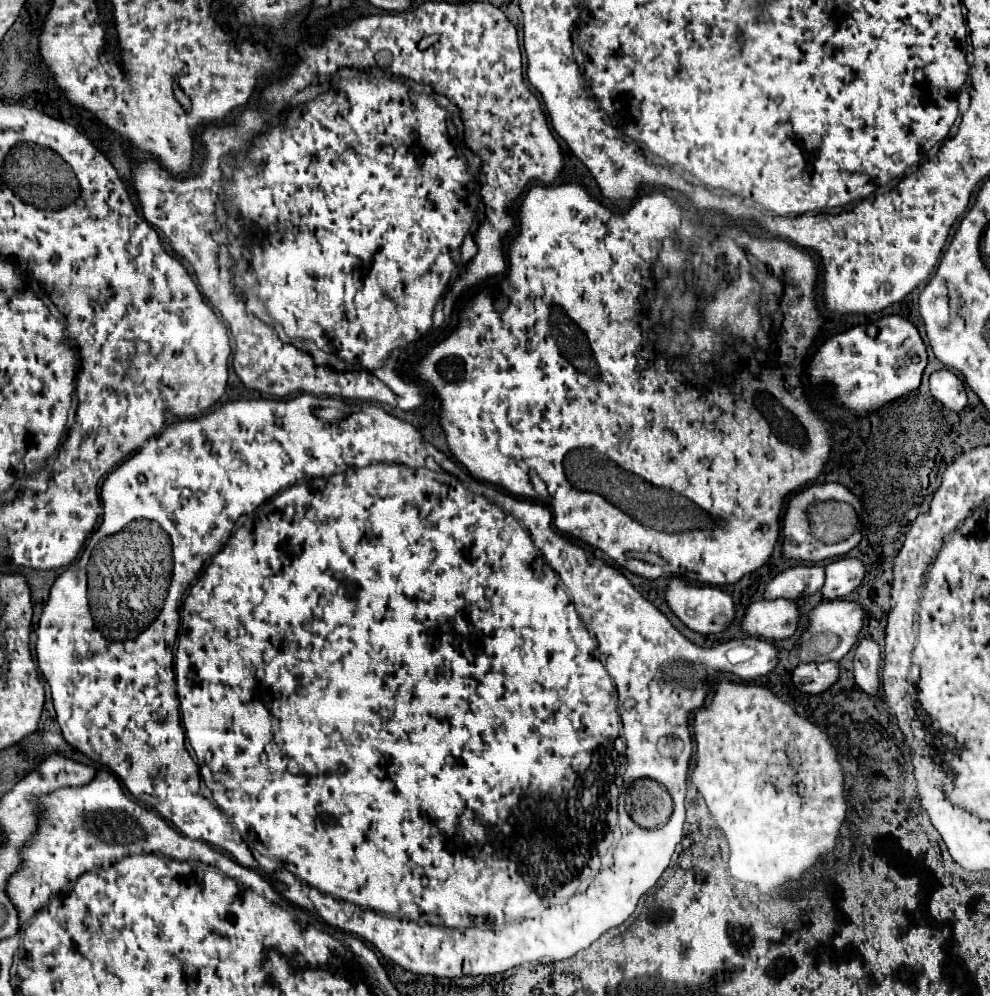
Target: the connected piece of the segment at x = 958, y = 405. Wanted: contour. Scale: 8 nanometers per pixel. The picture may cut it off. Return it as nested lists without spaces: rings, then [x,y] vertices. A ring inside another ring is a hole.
[[[937,370],[929,378],[931,394],[939,400],[945,408],[959,412],[967,404],[967,392],[963,380],[951,370]]]

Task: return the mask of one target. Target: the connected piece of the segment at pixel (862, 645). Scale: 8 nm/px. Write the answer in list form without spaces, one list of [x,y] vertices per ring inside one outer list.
[[[861,638],[853,656],[853,676],[857,686],[867,694],[877,694],[879,668],[881,668],[879,646],[869,638]]]

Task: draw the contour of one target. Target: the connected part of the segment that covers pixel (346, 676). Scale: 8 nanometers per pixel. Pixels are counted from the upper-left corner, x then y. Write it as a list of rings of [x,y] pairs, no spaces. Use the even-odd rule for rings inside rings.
[[[301,394],[301,396],[297,396],[297,398],[291,398],[291,400],[270,400],[270,399],[264,399],[264,398],[259,398],[259,399],[239,399],[239,400],[237,400],[237,402],[227,402],[227,404],[223,404],[223,406],[219,406],[219,408],[215,408],[215,410],[213,410],[213,412],[207,412],[207,414],[203,414],[203,416],[199,416],[199,418],[191,418],[191,420],[181,420],[181,422],[175,422],[175,424],[171,424],[171,426],[167,426],[167,428],[165,428],[165,430],[163,430],[163,432],[161,432],[161,434],[159,434],[159,436],[155,436],[155,438],[153,438],[153,440],[147,440],[147,444],[145,444],[145,446],[143,446],[143,448],[141,448],[141,450],[139,450],[139,452],[135,452],[135,454],[133,454],[133,456],[131,456],[131,458],[129,458],[129,460],[125,460],[125,462],[123,462],[123,464],[121,464],[121,466],[117,466],[117,468],[115,468],[115,470],[113,470],[113,472],[111,472],[111,474],[109,474],[109,476],[107,476],[107,478],[105,478],[105,482],[103,482],[103,486],[101,486],[101,502],[103,502],[103,522],[101,522],[101,526],[99,526],[99,528],[97,528],[97,530],[95,530],[95,532],[93,532],[93,534],[91,534],[91,538],[89,538],[89,542],[87,542],[87,544],[85,544],[85,548],[83,548],[83,552],[81,552],[81,556],[79,556],[79,560],[77,560],[77,568],[79,568],[79,572],[63,572],[63,574],[61,574],[61,576],[59,576],[59,578],[57,578],[57,580],[55,580],[55,584],[53,584],[53,588],[51,588],[51,594],[49,594],[49,600],[47,600],[47,604],[45,604],[45,608],[43,608],[43,614],[41,614],[41,620],[39,620],[39,628],[37,628],[37,646],[35,646],[35,650],[37,650],[37,664],[39,664],[39,672],[41,672],[41,674],[43,674],[43,678],[45,678],[45,680],[47,680],[47,684],[49,684],[49,688],[51,688],[51,694],[53,694],[53,704],[55,704],[55,712],[57,712],[57,722],[59,722],[59,726],[61,726],[61,730],[63,730],[63,738],[65,738],[65,740],[67,740],[67,742],[69,742],[69,744],[71,744],[71,746],[73,746],[73,748],[77,748],[77,750],[79,750],[79,752],[83,752],[83,754],[85,754],[85,756],[89,756],[89,758],[91,758],[91,760],[95,760],[95,762],[99,762],[99,764],[101,764],[101,766],[105,766],[105,768],[107,768],[107,770],[113,770],[113,774],[115,774],[115,776],[117,776],[117,778],[121,778],[121,782],[123,782],[123,784],[125,784],[125,786],[127,786],[127,790],[129,790],[129,792],[131,792],[131,794],[133,794],[133,796],[135,796],[135,798],[137,798],[137,802],[139,802],[139,804],[143,804],[143,806],[145,806],[145,808],[151,808],[151,810],[153,810],[153,808],[155,808],[155,810],[157,810],[157,812],[159,812],[159,814],[161,814],[161,816],[163,816],[163,818],[165,818],[165,820],[167,820],[167,816],[171,816],[171,822],[173,822],[173,824],[175,824],[175,828],[177,828],[177,830],[179,830],[179,832],[183,832],[183,834],[185,834],[185,836],[187,836],[187,838],[191,838],[191,840],[203,840],[203,842],[207,842],[207,844],[211,844],[211,846],[219,846],[219,848],[223,848],[223,850],[225,850],[225,852],[229,852],[229,854],[231,854],[231,856],[233,856],[233,858],[235,858],[235,860],[237,860],[237,862],[239,862],[239,864],[243,864],[243,866],[247,866],[247,868],[253,868],[253,866],[255,866],[255,864],[257,864],[257,862],[255,862],[255,860],[253,860],[253,854],[251,854],[251,852],[249,852],[249,850],[247,850],[247,844],[245,844],[245,842],[243,842],[243,840],[247,840],[247,842],[251,842],[251,846],[255,846],[255,848],[257,848],[257,850],[259,850],[259,852],[261,852],[261,854],[265,854],[265,856],[269,856],[269,858],[271,858],[271,860],[277,860],[277,862],[279,862],[279,864],[281,864],[281,868],[283,868],[283,870],[287,870],[287,872],[291,872],[291,874],[293,874],[293,876],[295,876],[295,878],[299,878],[299,880],[303,880],[303,882],[307,882],[307,884],[311,884],[311,886],[313,886],[313,888],[311,888],[311,894],[307,894],[307,896],[305,896],[305,898],[307,898],[307,900],[309,900],[309,898],[311,898],[311,902],[295,902],[295,904],[297,904],[297,906],[301,906],[301,908],[307,908],[307,910],[311,910],[311,912],[317,912],[317,914],[319,914],[319,916],[321,916],[321,918],[323,918],[323,920],[325,920],[325,922],[327,922],[327,924],[331,924],[331,926],[337,926],[337,928],[341,928],[341,930],[345,930],[345,932],[349,932],[349,934],[355,934],[355,936],[357,936],[357,938],[363,938],[363,940],[365,940],[365,942],[369,942],[369,944],[371,944],[371,946],[375,946],[375,948],[377,948],[377,950],[379,950],[379,952],[381,952],[381,954],[383,954],[383,956],[385,956],[385,958],[389,958],[389,960],[393,960],[393,962],[395,962],[395,964],[399,964],[399,966],[401,966],[401,968],[405,968],[405,970],[409,970],[409,972],[415,972],[415,974],[431,974],[431,976],[443,976],[443,978],[461,978],[461,976],[479,976],[479,974],[499,974],[499,972],[505,972],[505,970],[511,970],[511,968],[515,968],[515,966],[521,966],[521,964],[525,964],[525,962],[537,962],[537,960],[541,960],[541,958],[553,958],[553,960],[567,960],[567,958],[571,958],[571,956],[575,956],[575,954],[577,954],[577,952],[579,952],[579,950],[585,950],[585,948],[587,948],[587,946],[589,946],[589,944],[593,944],[593,942],[595,942],[595,940],[597,940],[597,938],[599,938],[599,936],[601,936],[601,934],[603,934],[603,932],[607,932],[607,930],[611,930],[611,928],[615,928],[615,926],[621,926],[621,924],[623,924],[623,922],[625,922],[625,920],[627,920],[627,918],[629,918],[629,916],[631,916],[631,914],[633,914],[633,912],[635,912],[635,906],[637,906],[637,902],[639,902],[639,898],[641,898],[641,896],[643,896],[643,894],[645,894],[645,892],[647,892],[647,890],[649,890],[649,888],[651,888],[651,886],[653,886],[653,884],[655,884],[655,882],[657,882],[657,880],[659,880],[659,876],[661,876],[661,874],[663,874],[663,870],[665,870],[665,868],[667,868],[667,866],[669,866],[669,862],[671,862],[671,854],[673,854],[673,852],[675,852],[675,846],[677,846],[677,844],[679,844],[679,842],[681,842],[681,836],[683,836],[683,822],[685,822],[685,806],[683,806],[683,800],[685,800],[685,794],[687,794],[687,770],[689,770],[689,760],[691,760],[691,752],[693,752],[693,742],[691,742],[691,732],[689,732],[689,720],[691,720],[691,716],[693,716],[693,712],[697,712],[697,710],[701,710],[701,708],[703,708],[703,706],[705,706],[705,698],[707,698],[707,692],[709,692],[709,678],[713,678],[713,672],[715,672],[715,674],[731,674],[731,676],[735,676],[735,678],[739,678],[739,680],[755,680],[755,678],[761,678],[761,676],[767,676],[767,672],[771,672],[771,670],[773,670],[773,668],[775,668],[775,666],[777,666],[777,648],[775,648],[775,646],[773,646],[773,644],[769,644],[769,642],[765,642],[765,640],[761,640],[761,638],[743,638],[743,640],[729,640],[729,642],[723,642],[723,644],[719,644],[719,646],[713,646],[713,648],[703,648],[703,646],[697,646],[697,644],[693,644],[693,642],[689,642],[689,640],[687,640],[687,638],[685,638],[685,636],[683,636],[683,634],[681,634],[681,632],[679,632],[679,630],[677,630],[677,628],[675,628],[675,626],[673,626],[673,624],[671,624],[671,622],[669,622],[669,620],[668,620],[668,618],[667,618],[667,616],[665,616],[665,614],[663,614],[663,613],[662,613],[662,612],[661,612],[661,611],[659,611],[659,610],[658,610],[658,609],[657,609],[657,608],[656,608],[656,607],[655,607],[655,606],[654,606],[654,605],[653,605],[653,604],[652,604],[652,603],[651,603],[651,602],[650,602],[650,601],[649,601],[649,600],[647,600],[647,599],[646,599],[646,598],[645,598],[645,597],[643,597],[643,596],[641,596],[641,594],[639,594],[639,592],[637,592],[637,590],[635,590],[635,588],[633,588],[633,584],[631,584],[631,582],[629,582],[629,580],[627,580],[627,578],[625,578],[625,576],[623,576],[623,572],[619,572],[619,570],[617,570],[617,568],[613,568],[613,566],[609,566],[609,564],[605,564],[605,562],[603,562],[603,560],[599,560],[599,558],[593,558],[593,560],[591,560],[591,562],[589,562],[589,554],[585,554],[585,548],[581,548],[581,546],[577,546],[577,544],[575,544],[575,542],[571,542],[571,540],[569,540],[569,538],[567,538],[567,536],[563,536],[563,534],[559,534],[559,532],[555,532],[555,530],[553,530],[553,528],[551,528],[551,512],[549,512],[549,510],[547,510],[547,506],[543,506],[543,504],[541,504],[541,502],[531,502],[531,500],[523,500],[523,498],[515,498],[515,496],[511,496],[511,494],[507,494],[507,492],[503,492],[503,490],[501,490],[501,489],[499,489],[499,488],[496,488],[496,490],[495,490],[495,486],[491,486],[491,484],[487,484],[487,482],[479,482],[479,480],[475,480],[475,478],[473,478],[473,476],[469,476],[469,474],[467,474],[467,472],[463,472],[463,470],[461,470],[461,468],[459,468],[459,466],[457,466],[457,464],[455,464],[455,462],[453,462],[453,460],[449,460],[449,458],[447,458],[447,456],[445,456],[445,454],[443,454],[443,452],[439,452],[439,450],[437,450],[437,448],[435,448],[435,446],[431,446],[431,444],[427,444],[427,442],[425,442],[425,440],[423,440],[423,438],[421,438],[421,435],[420,435],[420,433],[419,433],[419,431],[418,431],[418,430],[417,430],[417,429],[416,429],[416,428],[415,428],[415,427],[413,427],[413,426],[411,426],[411,424],[409,424],[409,423],[407,423],[407,422],[405,422],[405,421],[402,421],[402,420],[399,420],[399,418],[395,418],[395,416],[391,416],[391,414],[387,414],[387,412],[385,412],[385,410],[383,410],[383,408],[379,408],[379,406],[363,406],[363,408],[359,408],[359,410],[357,410],[357,412],[353,412],[353,414],[351,414],[351,416],[349,416],[349,418],[347,418],[347,420],[345,420],[345,422],[339,422],[339,424],[325,424],[325,422],[321,422],[321,420],[319,420],[319,418],[317,418],[317,416],[315,416],[315,414],[313,414],[313,408],[325,408],[325,406],[331,406],[331,402],[329,402],[329,398],[317,398],[317,396],[311,396],[311,394]],[[427,456],[433,456],[433,458],[435,458],[435,462],[437,462],[437,464],[439,464],[439,466],[441,466],[441,468],[443,468],[443,470],[445,470],[445,472],[433,472],[433,470],[427,470],[427,468],[419,468],[419,466],[423,466],[423,464],[425,464],[425,458],[427,458]],[[343,464],[345,464],[345,466],[357,466],[357,468],[347,468],[347,470],[345,470],[345,472],[341,472],[341,474],[335,474],[335,472],[337,472],[337,468],[339,468],[339,466],[343,466]],[[307,476],[329,476],[329,478],[313,478],[313,480],[309,480],[309,482],[301,482],[301,484],[295,484],[295,482],[299,482],[299,480],[303,480],[303,478],[307,478]],[[249,512],[253,512],[253,514],[251,514],[251,516],[247,516],[247,520],[245,520],[245,524],[243,524],[243,526],[241,526],[241,528],[239,528],[239,530],[237,530],[237,532],[235,532],[235,534],[233,534],[233,528],[235,528],[235,524],[237,524],[237,520],[239,520],[239,518],[241,518],[241,516],[243,516],[243,514],[249,514]],[[109,536],[117,536],[117,564],[111,564],[111,568],[109,568],[109,596],[101,596],[101,598],[107,598],[107,600],[115,600],[115,604],[113,604],[113,606],[115,606],[115,616],[119,616],[119,618],[107,618],[107,608],[105,608],[105,606],[103,606],[103,600],[101,600],[101,598],[95,598],[95,596],[91,596],[91,592],[89,592],[89,570],[87,570],[87,566],[89,566],[89,560],[91,560],[91,550],[93,550],[93,548],[95,548],[95,544],[97,544],[97,542],[99,542],[99,540],[103,540],[103,538],[109,538]],[[139,574],[141,574],[141,576],[143,576],[143,584],[145,584],[145,592],[139,592],[139,588],[137,588],[137,586],[139,586]],[[197,576],[199,576],[199,580],[197,580],[197,584],[195,584],[195,586],[193,586],[193,590],[191,590],[191,594],[189,594],[189,596],[187,596],[187,600],[185,600],[185,604],[183,604],[183,622],[185,622],[185,626],[187,626],[187,630],[183,630],[183,624],[181,624],[181,619],[180,619],[180,618],[181,618],[181,617],[180,617],[180,612],[179,612],[179,610],[181,610],[181,602],[183,602],[183,594],[185,594],[185,590],[187,590],[187,588],[189,588],[189,584],[191,584],[191,582],[193,582],[193,580],[195,580],[195,578],[197,578]],[[177,638],[178,638],[178,644],[177,644],[177,647],[176,647],[176,652],[175,652],[175,661],[174,661],[174,669],[175,669],[175,674],[173,674],[173,646],[175,646],[175,643],[176,643],[176,641],[177,641]],[[223,660],[231,660],[231,662],[225,662],[225,664],[227,664],[227,668],[225,668],[225,674],[223,674],[223,678],[221,678],[221,666],[223,666]],[[617,708],[618,708],[618,709],[619,709],[619,710],[618,710],[618,716],[619,716],[619,720],[620,720],[620,722],[621,722],[621,724],[622,724],[622,728],[621,728],[621,729],[620,729],[620,731],[619,731],[619,733],[618,733],[618,736],[617,736]],[[185,731],[186,731],[186,735],[187,735],[187,736],[189,736],[189,740],[191,740],[191,746],[193,746],[193,750],[195,750],[195,754],[197,754],[197,762],[199,762],[199,766],[197,766],[197,763],[196,763],[196,762],[195,762],[195,761],[194,761],[194,760],[193,760],[193,758],[192,758],[192,757],[191,757],[191,756],[190,756],[190,754],[189,754],[189,752],[187,752],[187,748],[185,748]],[[199,768],[201,768],[201,776],[203,776],[203,780],[205,780],[205,786],[207,786],[207,788],[209,788],[209,790],[211,790],[211,794],[213,794],[213,800],[215,800],[215,804],[213,804],[213,802],[211,802],[211,800],[207,800],[207,798],[203,798],[203,796],[201,796],[201,776],[199,776]],[[639,778],[651,778],[651,780],[655,780],[655,782],[659,782],[659,784],[663,784],[663,786],[665,786],[665,788],[667,788],[667,792],[669,792],[669,796],[671,796],[671,800],[673,800],[673,812],[671,812],[671,816],[669,816],[669,820],[667,820],[667,822],[663,822],[663,826],[659,826],[659,828],[643,828],[643,826],[639,826],[639,824],[637,824],[637,822],[634,822],[634,821],[633,821],[633,820],[631,820],[631,818],[630,818],[630,816],[629,816],[629,814],[627,814],[627,812],[623,812],[623,814],[619,814],[619,798],[621,798],[621,796],[623,796],[623,794],[625,794],[625,784],[626,784],[626,785],[627,785],[627,782],[633,782],[633,780],[639,780]],[[217,804],[219,804],[219,808],[221,808],[221,810],[223,810],[223,812],[225,812],[225,814],[227,814],[227,816],[229,816],[229,820],[231,820],[231,822],[233,822],[233,824],[235,824],[235,826],[237,826],[237,830],[239,830],[239,832],[235,832],[235,828],[233,828],[233,826],[231,826],[231,822],[229,822],[229,820],[227,820],[227,818],[225,818],[225,816],[223,816],[223,812],[219,812],[219,808],[217,808]]]

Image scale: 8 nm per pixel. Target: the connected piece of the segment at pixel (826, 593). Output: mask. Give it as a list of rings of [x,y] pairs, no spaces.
[[[841,558],[825,566],[825,582],[821,594],[825,600],[839,600],[851,594],[865,576],[863,562],[857,558]]]

